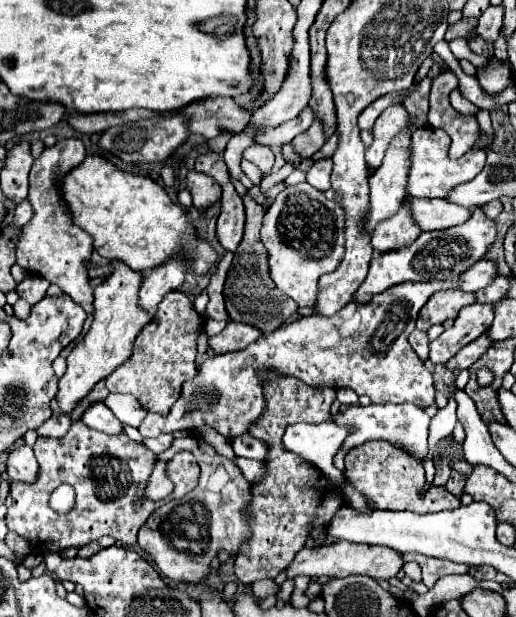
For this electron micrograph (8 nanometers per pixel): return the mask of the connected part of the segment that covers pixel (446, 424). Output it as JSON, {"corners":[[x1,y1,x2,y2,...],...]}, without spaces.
{"corners":[[450,384,450,398,448,404,444,408,440,408,436,412,436,416,432,416,430,420,430,428,428,428,428,456,423,460,432,460,434,458,434,448,436,444,450,436,452,430,456,426,456,400,454,400,454,384]]}

